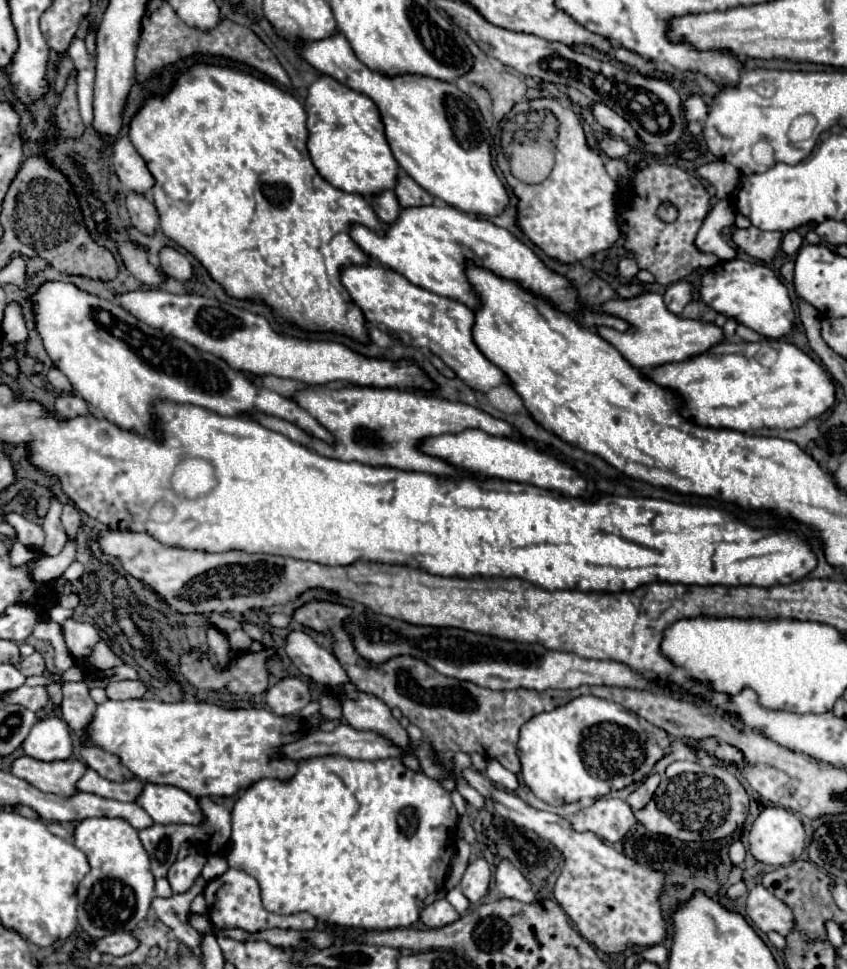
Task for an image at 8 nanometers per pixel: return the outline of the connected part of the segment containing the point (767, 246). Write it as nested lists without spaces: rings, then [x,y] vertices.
[[[753,227],[753,237],[737,237],[735,247],[753,259],[771,263],[779,251],[781,237],[783,237],[783,233],[779,233],[779,231],[761,231],[761,229]]]

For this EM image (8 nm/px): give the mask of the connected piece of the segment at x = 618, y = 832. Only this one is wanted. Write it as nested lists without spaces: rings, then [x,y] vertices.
[[[597,799],[591,807],[581,809],[579,813],[575,813],[575,815],[569,819],[571,829],[575,829],[575,831],[579,831],[579,833],[591,831],[591,833],[595,833],[597,837],[601,837],[601,839],[605,839],[605,841],[609,841],[609,843],[623,841],[635,823],[637,823],[637,821],[635,821],[635,815],[633,815],[631,807],[629,807],[625,801],[621,801],[621,799]]]

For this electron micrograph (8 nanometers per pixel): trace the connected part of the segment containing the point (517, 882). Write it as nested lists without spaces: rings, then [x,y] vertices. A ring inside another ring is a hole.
[[[509,861],[499,863],[497,873],[495,873],[495,883],[501,897],[511,897],[523,903],[531,903],[537,899],[537,893],[531,889],[529,881]]]

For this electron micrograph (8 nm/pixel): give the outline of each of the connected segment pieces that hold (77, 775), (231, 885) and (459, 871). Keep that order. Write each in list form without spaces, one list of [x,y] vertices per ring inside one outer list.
[[[19,757],[13,761],[11,773],[29,785],[37,787],[43,793],[53,793],[61,797],[73,797],[77,789],[77,781],[85,775],[87,767],[79,759],[67,761],[37,761],[33,757]]]
[[[227,869],[223,875],[211,879],[205,889],[203,897],[207,901],[207,911],[211,921],[217,927],[241,927],[245,931],[259,931],[259,929],[317,929],[317,919],[311,913],[293,913],[293,915],[277,915],[263,909],[261,903],[261,889],[255,877],[243,873],[241,869]]]
[[[463,839],[457,841],[457,853],[455,853],[455,857],[453,857],[451,863],[453,865],[451,865],[451,871],[449,871],[447,881],[445,881],[445,889],[447,891],[451,891],[453,887],[459,885],[459,881],[461,881],[467,865],[469,865],[469,845]]]

